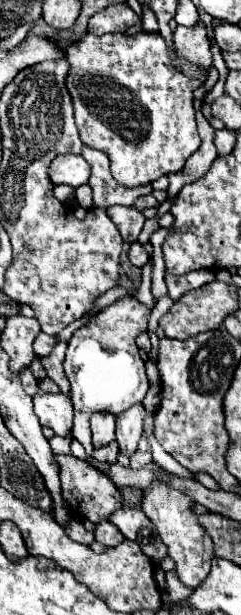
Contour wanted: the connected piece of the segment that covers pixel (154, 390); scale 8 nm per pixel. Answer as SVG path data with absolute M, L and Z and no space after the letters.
M158 383L154 386L149 387L149 390L142 404L147 411L154 412L154 410L156 410L156 408L160 406L161 400L162 400L162 387L161 384Z

